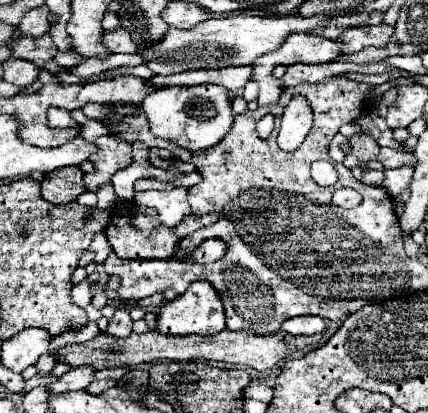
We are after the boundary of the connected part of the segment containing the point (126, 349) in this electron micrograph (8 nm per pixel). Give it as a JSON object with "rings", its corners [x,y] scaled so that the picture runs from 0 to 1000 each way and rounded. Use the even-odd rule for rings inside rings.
{"rings":[[[519,797],[509,811],[435,811],[435,816],[393,816],[369,801],[346,806],[308,806],[290,821],[257,816],[248,806],[234,806],[229,816],[192,831],[192,835],[164,835],[140,845],[126,864],[145,879],[164,879],[168,889],[187,884],[220,884],[224,893],[257,893],[257,889],[318,889],[327,879],[369,874],[369,869],[397,869],[397,874],[449,874],[449,869],[477,869],[477,874],[528,874],[542,884],[579,884],[598,898],[621,898],[654,879],[659,869],[673,869],[687,850],[710,845],[722,835],[738,835],[748,828],[752,809],[727,816],[673,811],[664,801],[636,806],[636,811],[593,811],[579,801],[533,801]]]}

